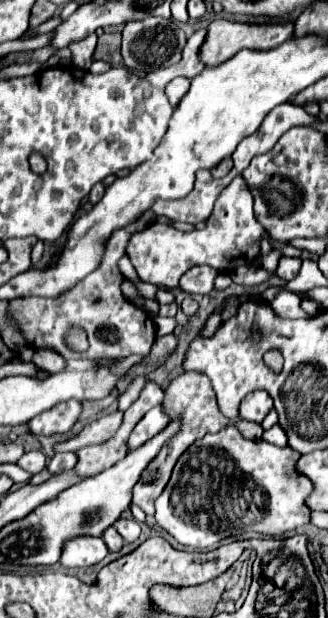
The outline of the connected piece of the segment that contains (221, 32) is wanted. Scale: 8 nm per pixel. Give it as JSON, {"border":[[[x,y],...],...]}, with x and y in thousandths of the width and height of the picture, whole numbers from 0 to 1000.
{"border":[[[649,32],[631,45],[631,58],[625,68],[607,78],[607,97],[643,110],[643,107],[668,107],[680,100],[692,100],[698,94],[710,94],[729,81],[759,78],[759,81],[832,81],[851,71],[863,71],[893,52],[893,39],[723,39],[723,36],[698,36],[698,32]]]}

